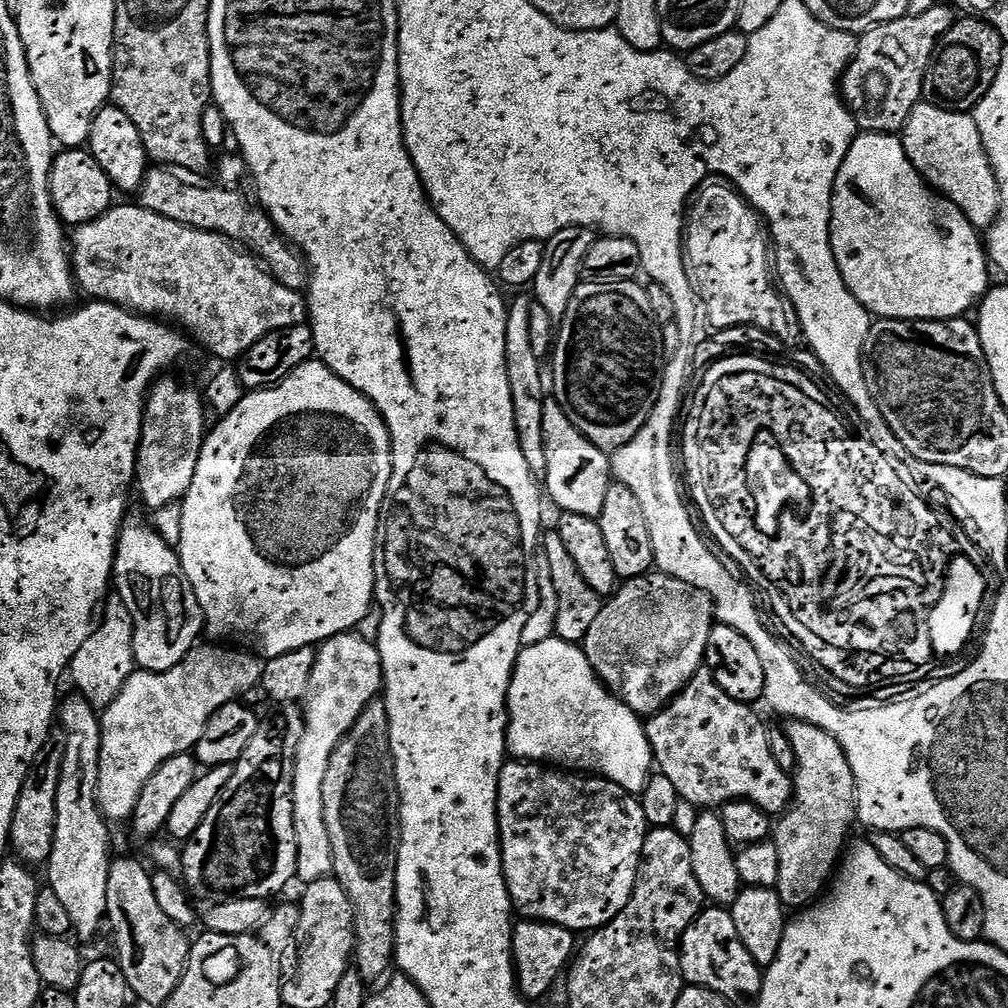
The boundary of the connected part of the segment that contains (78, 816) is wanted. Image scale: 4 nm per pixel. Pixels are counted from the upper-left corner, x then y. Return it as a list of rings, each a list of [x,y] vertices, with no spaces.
[[[71,695],[65,700],[63,697],[58,708],[58,724],[66,734],[66,754],[58,778],[54,846],[46,865],[46,884],[66,906],[72,932],[80,941],[94,939],[100,932],[100,924],[102,928],[105,923],[108,915],[106,886],[113,857],[108,856],[112,848],[112,840],[108,837],[110,824],[100,813],[98,802],[98,772],[102,754],[100,716],[85,696]]]

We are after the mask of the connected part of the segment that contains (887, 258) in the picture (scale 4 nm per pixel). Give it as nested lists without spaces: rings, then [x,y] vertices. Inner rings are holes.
[[[865,132],[857,135],[850,146],[842,166],[838,170],[838,178],[832,191],[832,249],[838,262],[838,270],[846,282],[846,286],[854,294],[854,298],[863,308],[868,309],[873,317],[885,320],[954,320],[965,315],[968,307],[975,305],[990,287],[988,268],[990,261],[982,243],[981,233],[965,218],[962,210],[954,206],[944,196],[940,195],[931,184],[928,184],[918,174],[918,170],[910,162],[904,149],[903,139],[899,135],[886,132]]]

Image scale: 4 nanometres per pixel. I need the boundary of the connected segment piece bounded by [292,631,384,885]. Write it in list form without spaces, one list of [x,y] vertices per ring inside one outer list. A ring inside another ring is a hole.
[[[355,631],[332,636],[319,645],[316,661],[310,674],[308,695],[302,701],[304,733],[296,755],[296,773],[292,783],[294,802],[294,834],[298,846],[296,875],[305,885],[326,880],[333,875],[330,830],[326,830],[322,782],[334,750],[364,713],[364,707],[381,695],[384,671],[380,665],[380,649]]]

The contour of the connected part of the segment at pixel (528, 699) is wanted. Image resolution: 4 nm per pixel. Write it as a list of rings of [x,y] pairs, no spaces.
[[[559,638],[529,644],[520,649],[520,657],[516,660],[516,665],[512,671],[512,684],[508,688],[508,752],[511,755],[516,755],[513,757],[520,762],[547,762],[552,766],[563,766],[576,774],[603,776],[605,780],[613,780],[615,784],[622,786],[622,790],[633,794],[644,791],[648,777],[654,771],[652,747],[648,741],[645,721],[632,712],[630,706],[623,704],[613,692],[609,692],[605,688],[604,683],[597,678],[596,672],[590,666],[590,662],[580,644],[571,644]]]

